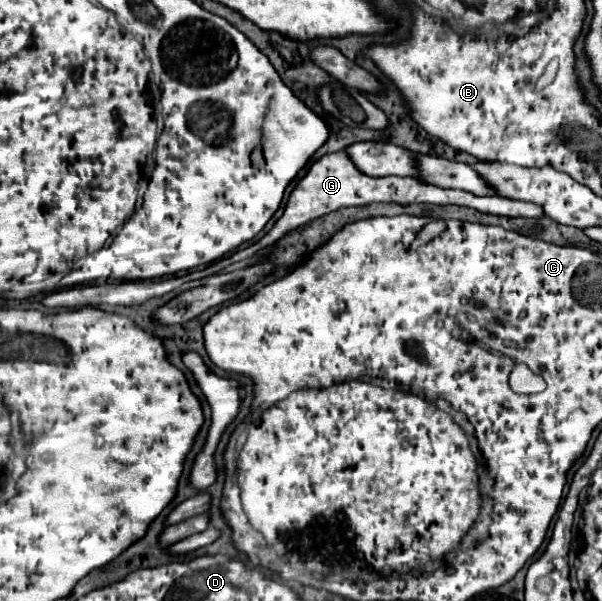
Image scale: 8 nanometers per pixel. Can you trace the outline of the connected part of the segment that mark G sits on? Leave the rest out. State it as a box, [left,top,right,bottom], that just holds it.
[214,151,544,269]

